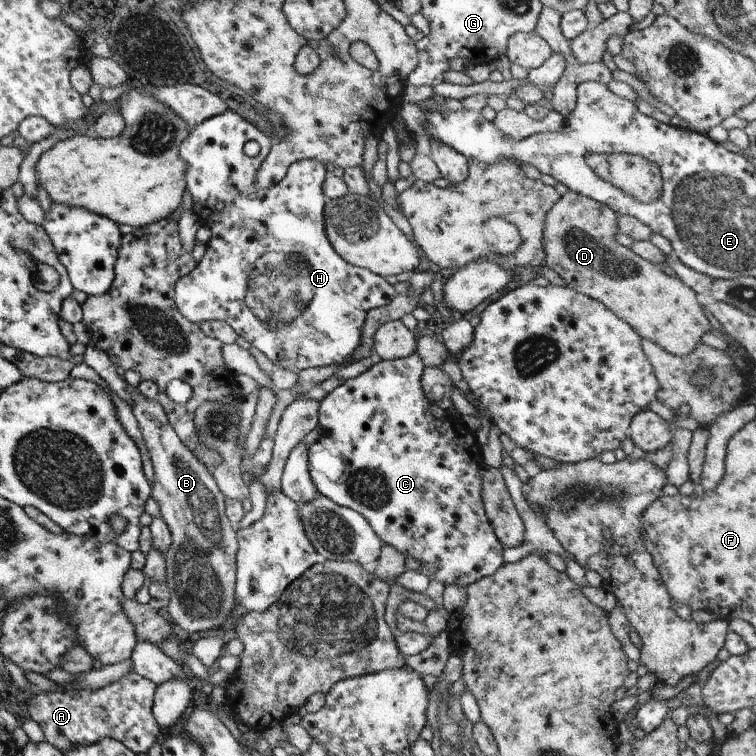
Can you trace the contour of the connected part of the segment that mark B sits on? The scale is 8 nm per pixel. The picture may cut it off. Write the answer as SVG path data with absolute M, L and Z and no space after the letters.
M127 388L131 398L131 410L137 426L143 437L144 444L149 454L151 466L153 466L153 482L151 482L150 497L157 502L159 514L170 532L171 544L165 554L166 582L170 594L168 613L171 620L190 636L205 632L213 628L222 628L226 618L232 612L235 603L235 555L238 542L236 531L227 520L224 513L224 499L222 492L217 488L216 482L211 476L210 470L205 468L190 450L181 444L181 440L175 434L169 424L163 409L155 399L143 398L134 388Z

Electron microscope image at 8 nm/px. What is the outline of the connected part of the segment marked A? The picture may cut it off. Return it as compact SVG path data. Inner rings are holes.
M133 670L107 686L88 692L75 693L71 688L62 692L37 692L27 701L27 712L29 718L41 728L43 741L62 753L75 746L87 746L109 737L119 741L137 755L139 752L147 752L160 731L151 714L155 689L156 684Z

